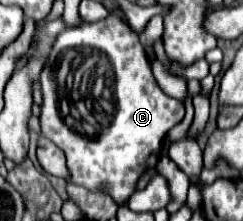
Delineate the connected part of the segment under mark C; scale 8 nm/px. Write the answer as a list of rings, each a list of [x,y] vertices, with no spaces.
[[[115,16],[61,32],[45,58],[45,68],[39,82],[43,92],[39,114],[43,136],[65,152],[69,168],[67,182],[87,190],[105,190],[117,204],[125,204],[125,200],[129,200],[129,196],[135,192],[139,176],[157,164],[163,138],[185,116],[183,102],[163,94],[163,90],[157,86],[149,58],[135,32]]]

